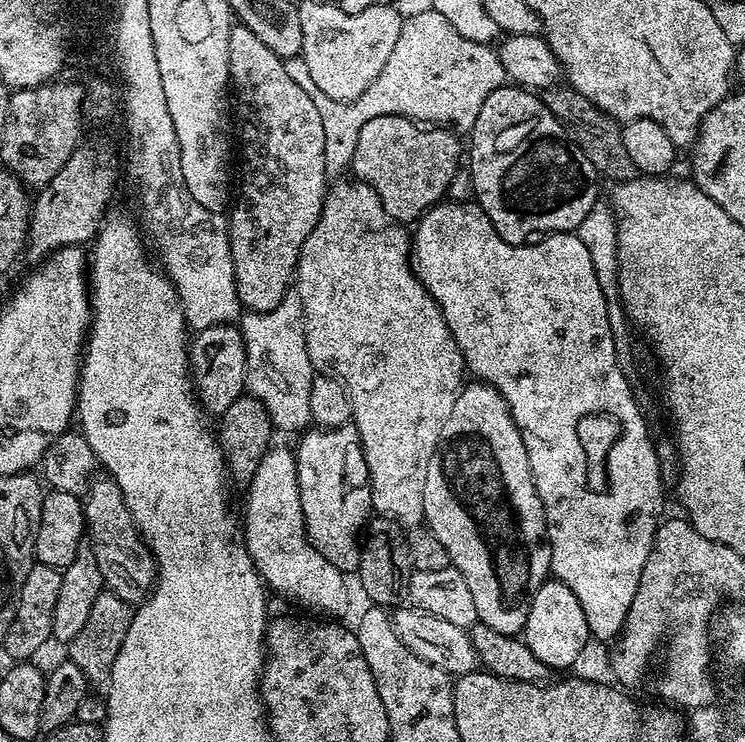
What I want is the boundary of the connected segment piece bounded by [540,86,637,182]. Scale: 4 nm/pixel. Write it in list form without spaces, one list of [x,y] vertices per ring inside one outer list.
[[[553,86],[543,89],[540,94],[541,100],[547,109],[554,114],[557,121],[568,131],[568,136],[582,150],[586,158],[590,159],[591,165],[599,175],[610,177],[610,180],[619,182],[633,179],[637,175],[636,167],[622,143],[623,129],[619,121],[608,116],[600,108],[594,106],[588,98],[578,94],[567,86]]]

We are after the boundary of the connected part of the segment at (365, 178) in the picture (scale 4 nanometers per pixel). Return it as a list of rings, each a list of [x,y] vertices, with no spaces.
[[[406,116],[370,118],[370,122],[366,122],[366,126],[362,126],[362,131],[358,133],[358,142],[354,146],[354,158],[350,169],[351,175],[356,175],[357,181],[376,191],[382,206],[390,213],[393,220],[415,222],[429,208],[433,208],[447,197],[450,182],[462,164],[462,144],[460,148],[458,137],[460,136],[455,131],[447,127],[421,126],[417,121],[410,120]]]

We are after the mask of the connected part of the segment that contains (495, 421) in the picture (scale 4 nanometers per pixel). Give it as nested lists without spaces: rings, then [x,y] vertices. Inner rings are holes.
[[[483,382],[472,383],[460,389],[460,397],[454,402],[454,410],[444,427],[444,435],[440,438],[438,450],[432,456],[432,461],[428,463],[426,482],[422,486],[423,523],[434,534],[434,538],[438,538],[438,542],[442,542],[442,546],[446,546],[451,567],[457,568],[462,574],[462,578],[466,578],[466,586],[474,598],[474,607],[478,609],[479,623],[490,626],[493,630],[498,630],[498,634],[520,636],[526,626],[526,618],[530,614],[534,594],[538,594],[538,590],[544,585],[544,581],[549,579],[552,571],[552,555],[548,545],[548,527],[544,521],[544,503],[542,498],[538,498],[538,490],[534,486],[534,478],[530,470],[530,458],[526,454],[522,434],[502,398],[502,394],[498,394],[498,390],[494,390],[489,384]]]

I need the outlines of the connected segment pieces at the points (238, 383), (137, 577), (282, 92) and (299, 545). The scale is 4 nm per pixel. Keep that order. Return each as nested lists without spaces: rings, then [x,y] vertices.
[[[235,323],[210,326],[191,337],[188,362],[192,374],[194,391],[205,413],[219,414],[242,395],[246,389],[246,346]]]
[[[93,479],[82,496],[86,544],[98,562],[98,570],[102,570],[105,589],[136,606],[148,599],[152,585],[156,583],[156,560],[132,521],[122,490],[115,480],[103,479]]]
[[[237,23],[230,30],[230,62],[228,63],[228,78],[231,91],[234,93],[234,120],[238,125],[238,152],[244,155],[244,181],[239,181],[238,195],[234,200],[234,207],[231,209],[232,216],[227,217],[228,237],[230,238],[230,254],[234,262],[234,278],[236,279],[236,289],[241,305],[249,312],[269,312],[282,302],[282,298],[289,295],[290,289],[294,284],[296,266],[300,262],[300,248],[306,242],[306,238],[314,230],[314,226],[320,221],[320,215],[324,209],[324,198],[326,195],[326,185],[329,183],[329,176],[326,175],[326,162],[324,161],[324,131],[322,130],[322,117],[319,116],[310,94],[302,90],[302,86],[295,84],[286,74],[284,61],[270,46],[265,46],[246,25]]]
[[[269,447],[269,450],[258,462],[251,480],[246,485],[248,497],[244,500],[244,516],[242,512],[242,539],[258,574],[264,579],[265,585],[273,593],[293,600],[300,608],[309,608],[309,613],[325,612],[325,617],[340,618],[348,608],[348,584],[345,573],[339,572],[313,546],[304,528],[302,514],[302,498],[298,490],[298,466],[296,465],[295,451],[284,448]]]

